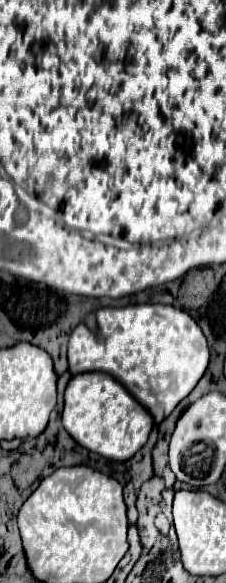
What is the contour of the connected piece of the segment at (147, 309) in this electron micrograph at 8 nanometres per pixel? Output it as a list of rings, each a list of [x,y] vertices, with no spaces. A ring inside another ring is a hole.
[[[134,304],[126,308],[102,308],[96,312],[98,330],[92,332],[84,324],[78,324],[68,340],[68,372],[72,376],[84,372],[106,372],[114,376],[128,392],[152,414],[154,422],[160,424],[172,414],[172,410],[192,392],[202,378],[210,352],[200,326],[184,310],[162,304]]]

